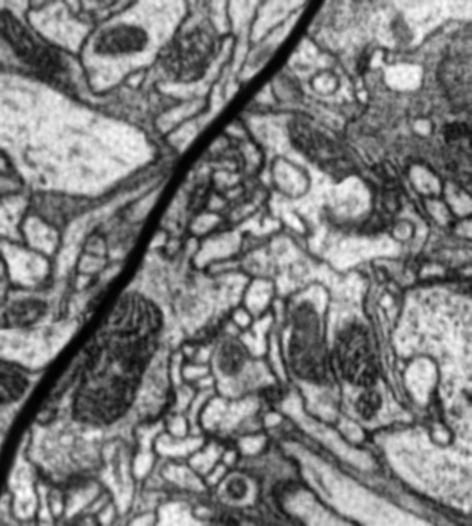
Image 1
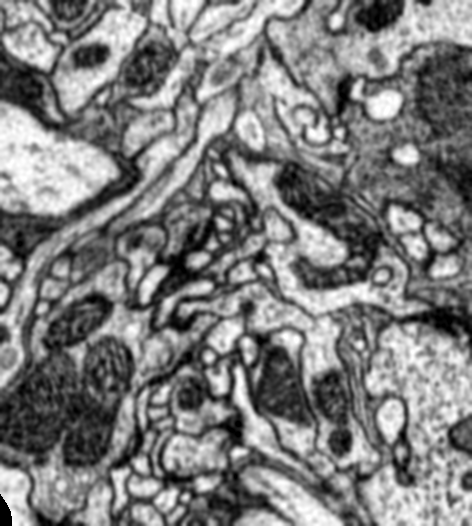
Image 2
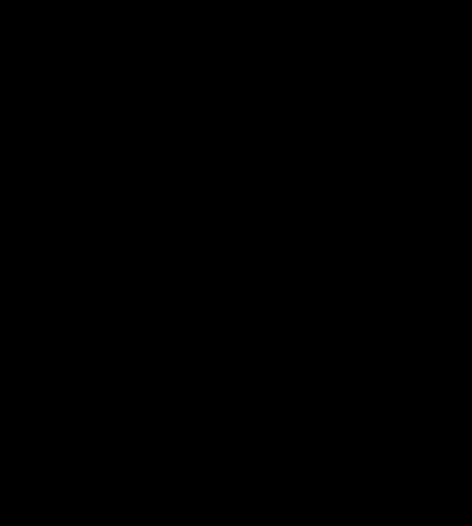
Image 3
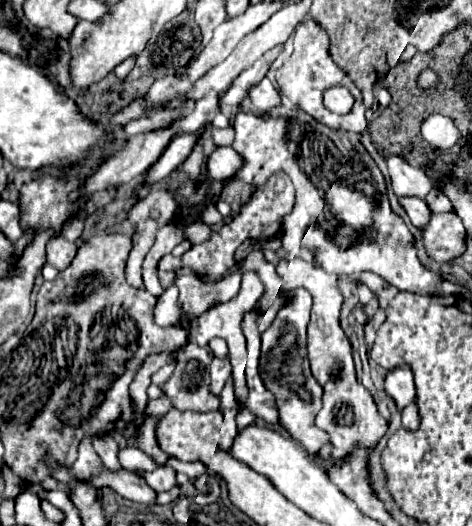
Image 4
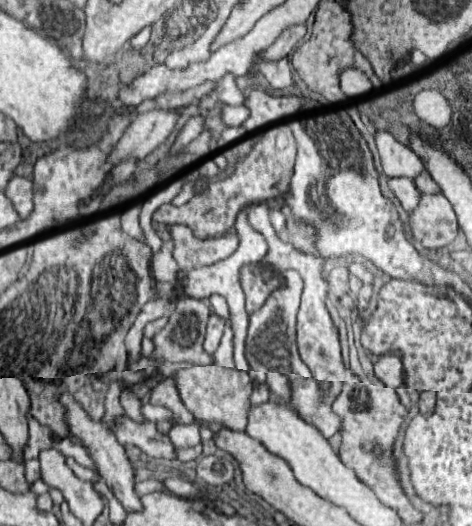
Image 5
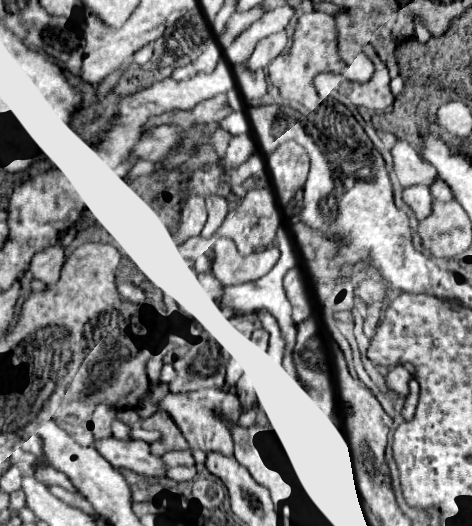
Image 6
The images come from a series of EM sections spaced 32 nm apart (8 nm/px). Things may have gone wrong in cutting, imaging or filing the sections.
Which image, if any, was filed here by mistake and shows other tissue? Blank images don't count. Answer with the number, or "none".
none

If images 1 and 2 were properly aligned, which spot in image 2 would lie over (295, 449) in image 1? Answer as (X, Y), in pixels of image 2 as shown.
(267, 479)

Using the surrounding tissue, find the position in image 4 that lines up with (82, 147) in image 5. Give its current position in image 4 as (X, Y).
(68, 172)

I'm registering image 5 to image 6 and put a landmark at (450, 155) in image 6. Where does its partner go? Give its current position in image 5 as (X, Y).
(430, 145)

